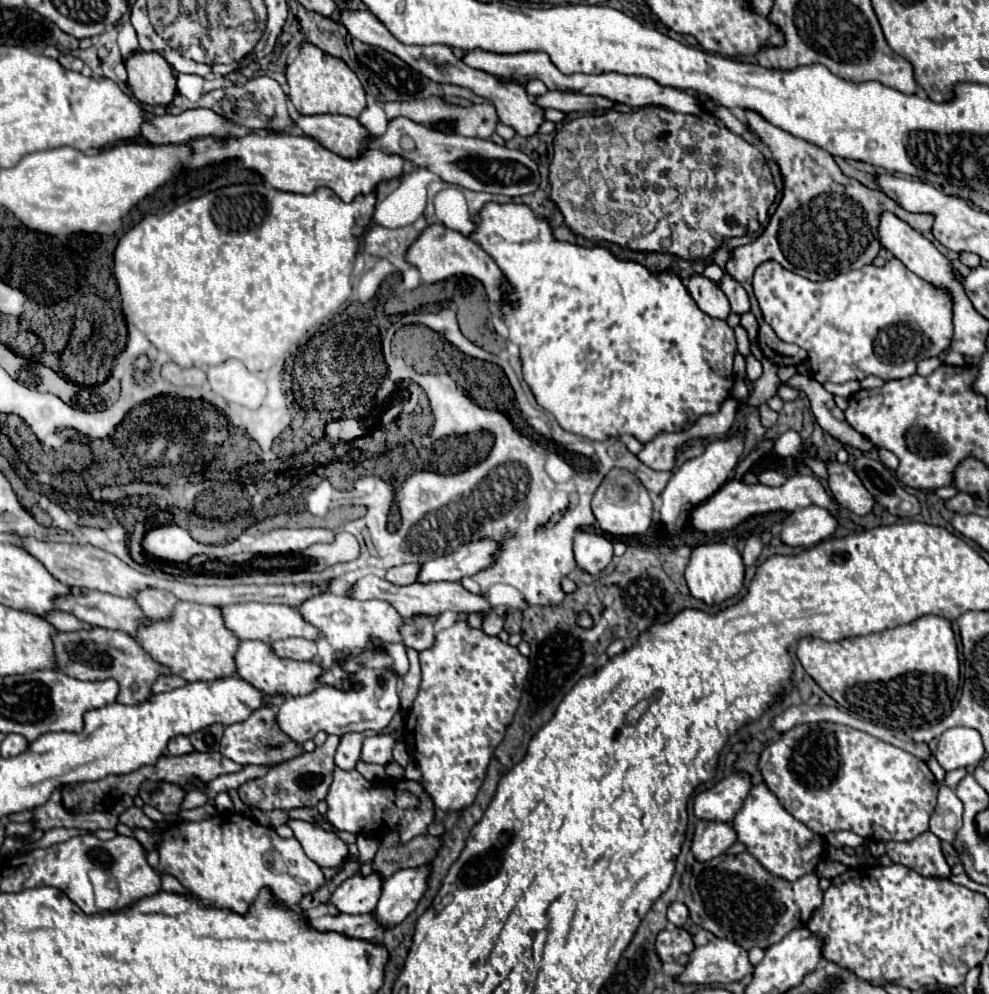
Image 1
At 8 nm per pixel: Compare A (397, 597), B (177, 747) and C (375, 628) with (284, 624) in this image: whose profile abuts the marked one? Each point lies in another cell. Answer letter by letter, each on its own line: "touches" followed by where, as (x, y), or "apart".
A: apart
B: apart
C: touches (310, 622)

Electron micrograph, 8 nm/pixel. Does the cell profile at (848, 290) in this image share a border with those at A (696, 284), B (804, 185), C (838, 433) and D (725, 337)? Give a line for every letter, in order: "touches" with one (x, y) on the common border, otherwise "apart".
A: apart
B: touches (801, 276)
C: touches (815, 379)
D: apart

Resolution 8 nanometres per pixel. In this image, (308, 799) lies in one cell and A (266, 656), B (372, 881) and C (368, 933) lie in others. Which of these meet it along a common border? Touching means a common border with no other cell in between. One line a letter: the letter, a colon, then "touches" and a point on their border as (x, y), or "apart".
A: apart
B: apart
C: apart

